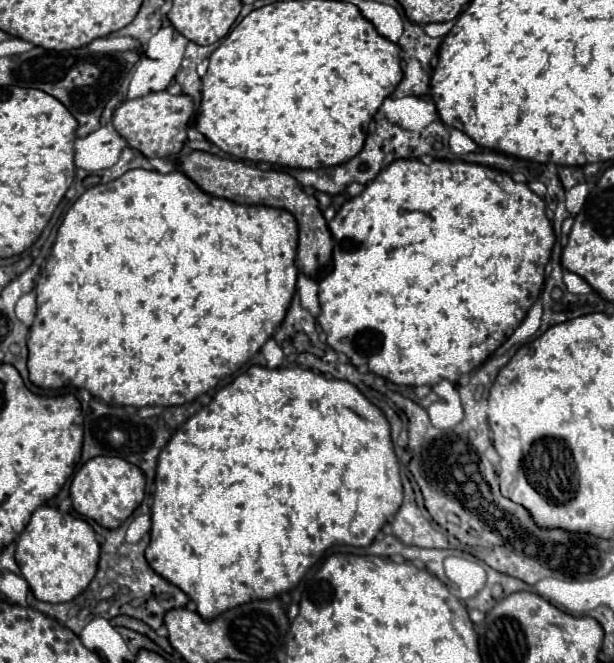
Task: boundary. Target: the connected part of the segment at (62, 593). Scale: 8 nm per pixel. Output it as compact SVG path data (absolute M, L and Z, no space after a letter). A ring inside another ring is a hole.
M48 505L34 511L16 545L16 561L22 577L28 581L36 599L46 603L66 603L80 595L96 575L98 557L100 545L94 529L84 519L60 513Z

